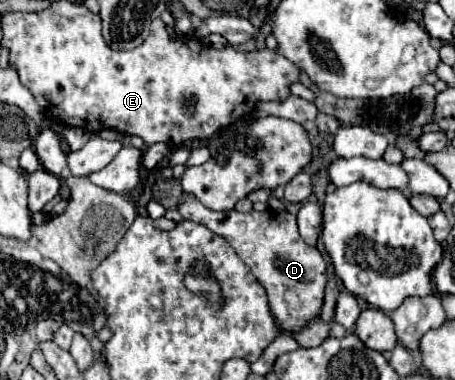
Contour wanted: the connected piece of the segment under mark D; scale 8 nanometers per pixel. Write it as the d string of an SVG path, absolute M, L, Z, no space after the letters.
M189 194L183 196L179 214L185 220L203 224L213 234L225 238L233 246L237 256L251 268L253 276L265 288L273 320L281 332L297 334L313 318L319 316L327 284L327 264L317 248L311 248L301 240L293 214L275 214L271 210L255 210L249 214L241 214L237 210L215 212L205 208L201 202L197 202L197 198Z

